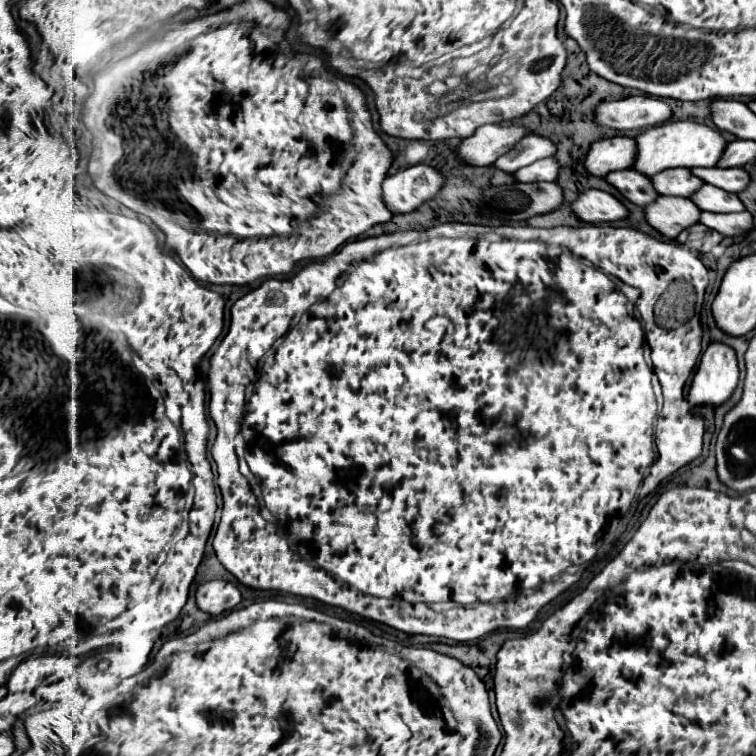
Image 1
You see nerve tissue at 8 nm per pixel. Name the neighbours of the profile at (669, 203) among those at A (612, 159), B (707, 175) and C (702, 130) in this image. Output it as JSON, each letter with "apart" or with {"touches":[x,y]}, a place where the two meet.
{"A":"apart","B":"apart","C":"apart"}

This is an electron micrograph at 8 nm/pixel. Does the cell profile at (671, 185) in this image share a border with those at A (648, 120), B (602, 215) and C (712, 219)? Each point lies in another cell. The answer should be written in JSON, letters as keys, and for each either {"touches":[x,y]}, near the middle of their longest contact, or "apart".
{"A":"apart","B":"apart","C":"apart"}

